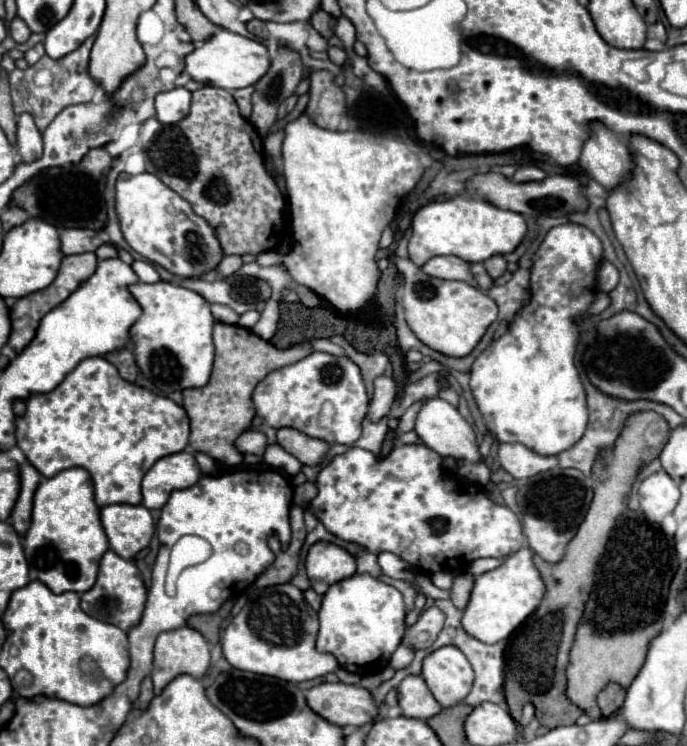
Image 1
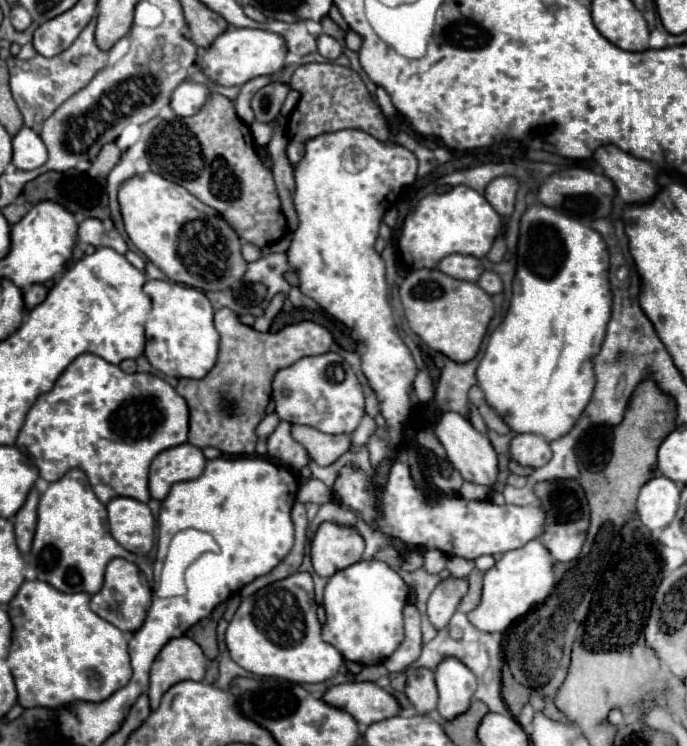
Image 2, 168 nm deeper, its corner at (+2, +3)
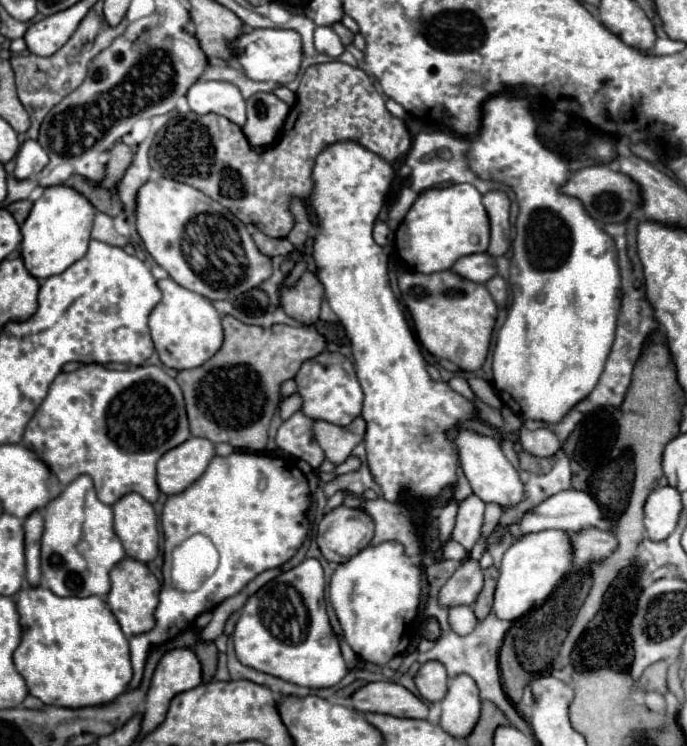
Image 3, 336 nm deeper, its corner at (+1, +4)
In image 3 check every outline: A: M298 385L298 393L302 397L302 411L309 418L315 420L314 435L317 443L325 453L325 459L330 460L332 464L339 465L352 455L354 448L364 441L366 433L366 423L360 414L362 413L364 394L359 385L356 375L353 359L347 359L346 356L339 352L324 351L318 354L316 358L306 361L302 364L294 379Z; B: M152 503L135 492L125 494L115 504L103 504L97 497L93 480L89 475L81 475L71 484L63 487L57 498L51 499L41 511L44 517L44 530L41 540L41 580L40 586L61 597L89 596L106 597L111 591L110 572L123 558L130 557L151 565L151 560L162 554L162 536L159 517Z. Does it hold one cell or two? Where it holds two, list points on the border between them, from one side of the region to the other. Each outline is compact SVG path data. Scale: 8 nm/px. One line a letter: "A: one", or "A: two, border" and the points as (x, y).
A: two, border (359, 417), (355, 417), (347, 425), (339, 425), (322, 419), (315, 420)
B: two, border (112, 506), (114, 532), (120, 540), (126, 556)

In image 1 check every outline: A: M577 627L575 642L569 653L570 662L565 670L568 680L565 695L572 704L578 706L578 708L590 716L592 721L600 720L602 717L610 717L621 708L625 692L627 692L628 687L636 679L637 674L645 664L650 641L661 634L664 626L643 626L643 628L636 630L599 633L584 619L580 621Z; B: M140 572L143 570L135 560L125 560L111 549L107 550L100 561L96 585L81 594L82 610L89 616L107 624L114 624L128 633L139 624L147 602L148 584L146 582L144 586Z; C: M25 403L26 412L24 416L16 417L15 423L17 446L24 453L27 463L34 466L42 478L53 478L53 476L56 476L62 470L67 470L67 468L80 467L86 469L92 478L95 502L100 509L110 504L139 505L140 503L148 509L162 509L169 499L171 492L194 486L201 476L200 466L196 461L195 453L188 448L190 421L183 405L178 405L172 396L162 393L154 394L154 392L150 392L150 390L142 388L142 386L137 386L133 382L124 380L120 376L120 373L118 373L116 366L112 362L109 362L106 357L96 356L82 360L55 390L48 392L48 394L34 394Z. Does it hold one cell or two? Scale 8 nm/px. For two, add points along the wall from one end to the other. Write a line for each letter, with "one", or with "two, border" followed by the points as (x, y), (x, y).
A: two, border (626, 689), (613, 683), (609, 684), (598, 695), (596, 699), (597, 706), (603, 716)
B: one
C: two, border (187, 448), (163, 455), (145, 472), (140, 485), (141, 503)

